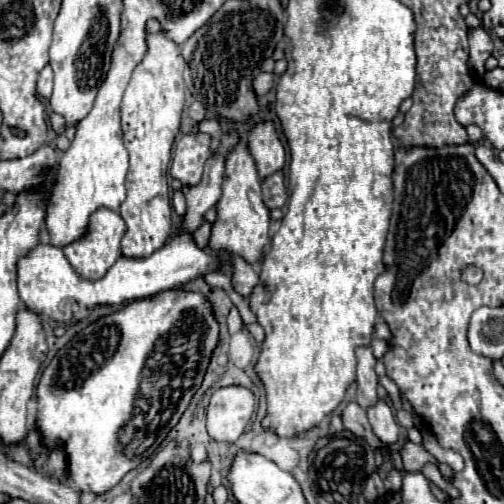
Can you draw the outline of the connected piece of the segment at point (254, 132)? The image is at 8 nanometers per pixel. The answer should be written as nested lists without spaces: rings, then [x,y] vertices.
[[[270,122],[256,124],[248,134],[248,148],[256,160],[260,178],[268,178],[274,172],[282,170],[286,162],[286,154],[280,138],[276,136],[274,124]]]

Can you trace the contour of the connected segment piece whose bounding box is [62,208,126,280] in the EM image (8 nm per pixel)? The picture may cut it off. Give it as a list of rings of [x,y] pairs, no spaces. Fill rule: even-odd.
[[[98,208],[92,216],[90,216],[90,222],[88,222],[88,230],[82,238],[78,238],[78,242],[70,242],[66,244],[62,250],[68,258],[68,262],[74,266],[74,270],[88,278],[88,280],[98,280],[102,278],[108,268],[122,256],[120,252],[120,238],[122,234],[126,232],[126,224],[122,222],[120,214],[114,212],[114,210],[106,210],[106,208]]]

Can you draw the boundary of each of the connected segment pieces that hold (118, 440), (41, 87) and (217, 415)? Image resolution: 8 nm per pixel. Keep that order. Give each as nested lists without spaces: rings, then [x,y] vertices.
[[[172,288],[134,300],[120,310],[98,318],[56,352],[36,390],[36,426],[48,448],[58,442],[64,444],[68,476],[80,490],[96,494],[108,492],[130,470],[156,454],[158,446],[178,424],[192,402],[192,396],[200,388],[210,356],[218,346],[218,330],[220,324],[208,296]]]
[[[46,66],[46,68],[40,72],[36,92],[38,92],[40,98],[50,98],[50,94],[52,94],[52,68],[50,68],[50,66]]]
[[[244,386],[218,388],[208,404],[206,426],[216,442],[234,444],[248,428],[256,408],[254,392]]]

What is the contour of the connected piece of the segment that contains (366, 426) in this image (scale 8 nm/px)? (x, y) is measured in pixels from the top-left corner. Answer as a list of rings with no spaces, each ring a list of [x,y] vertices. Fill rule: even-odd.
[[[350,402],[350,404],[344,408],[344,412],[342,412],[342,422],[344,422],[344,428],[346,428],[346,430],[350,430],[352,434],[364,438],[372,448],[384,446],[384,444],[376,438],[376,434],[372,432],[370,422],[368,422],[368,418],[366,418],[366,412],[364,412],[356,402]]]

